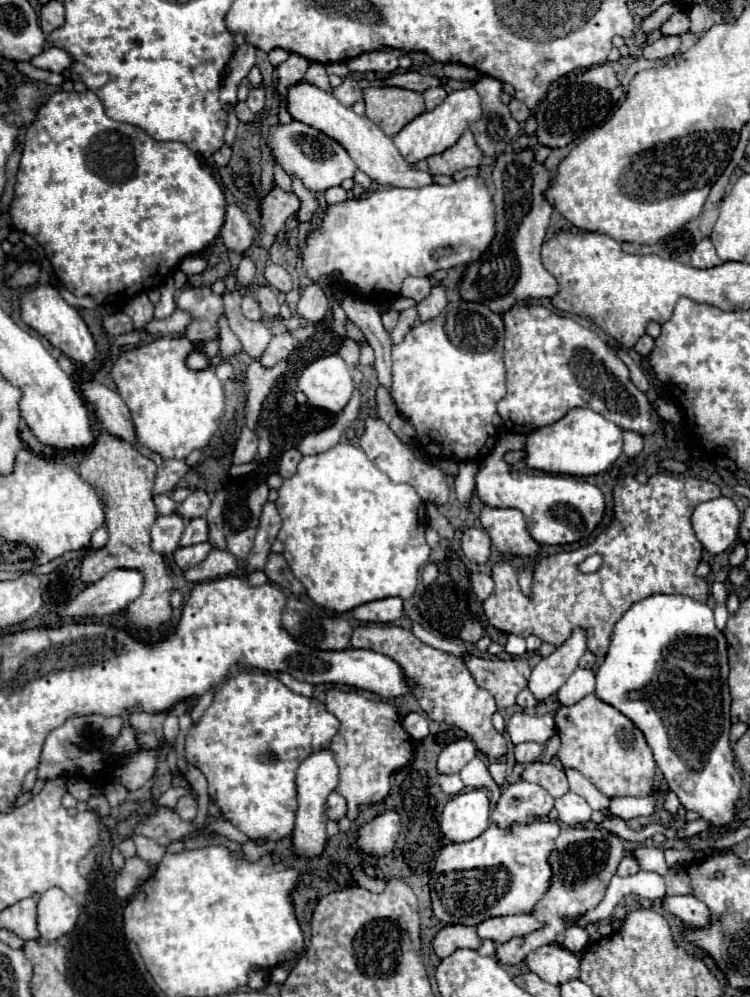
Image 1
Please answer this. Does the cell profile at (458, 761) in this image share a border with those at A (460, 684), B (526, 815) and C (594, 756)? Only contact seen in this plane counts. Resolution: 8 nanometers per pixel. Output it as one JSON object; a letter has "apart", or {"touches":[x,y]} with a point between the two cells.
{"A":{"touches":[474,745]},"B":"apart","C":"apart"}

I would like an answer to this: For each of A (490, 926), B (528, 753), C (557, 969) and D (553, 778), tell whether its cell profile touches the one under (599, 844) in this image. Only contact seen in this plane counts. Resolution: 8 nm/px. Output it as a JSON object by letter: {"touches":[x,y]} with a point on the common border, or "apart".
{"A":{"touches":[528,933]},"B":"apart","C":{"touches":[536,948]},"D":"apart"}

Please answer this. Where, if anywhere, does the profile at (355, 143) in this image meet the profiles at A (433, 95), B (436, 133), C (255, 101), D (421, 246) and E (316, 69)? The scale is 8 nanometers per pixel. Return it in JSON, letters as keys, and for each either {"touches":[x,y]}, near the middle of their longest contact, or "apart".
{"A":"apart","B":{"touches":[400,153]},"C":"apart","D":{"touches":[404,187]},"E":{"touches":[315,84]}}

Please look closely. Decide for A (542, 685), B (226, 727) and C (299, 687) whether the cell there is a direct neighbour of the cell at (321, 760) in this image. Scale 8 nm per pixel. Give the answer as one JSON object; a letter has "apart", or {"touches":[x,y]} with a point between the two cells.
{"A":"apart","B":{"touches":[295,784]},"C":"apart"}

